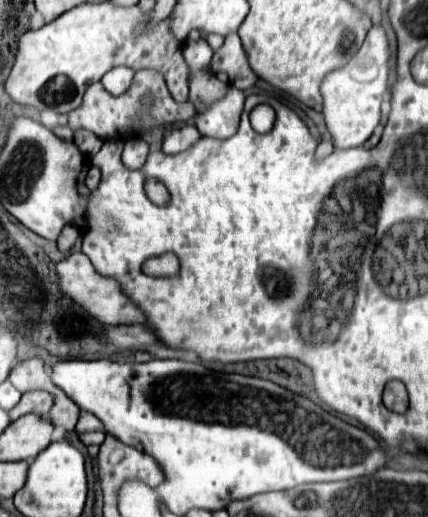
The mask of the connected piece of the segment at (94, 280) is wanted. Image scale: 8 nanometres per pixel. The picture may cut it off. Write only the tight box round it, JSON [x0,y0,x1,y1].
[55,252,145,324]

